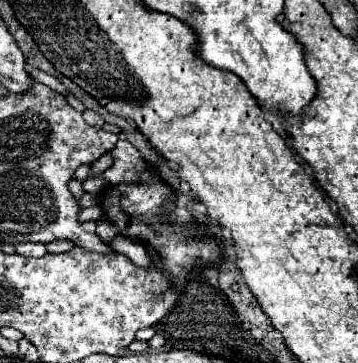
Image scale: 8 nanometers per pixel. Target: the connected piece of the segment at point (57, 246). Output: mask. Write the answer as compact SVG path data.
M64 239L53 241L45 245L47 252L51 254L59 254L70 251L74 246L74 243Z

